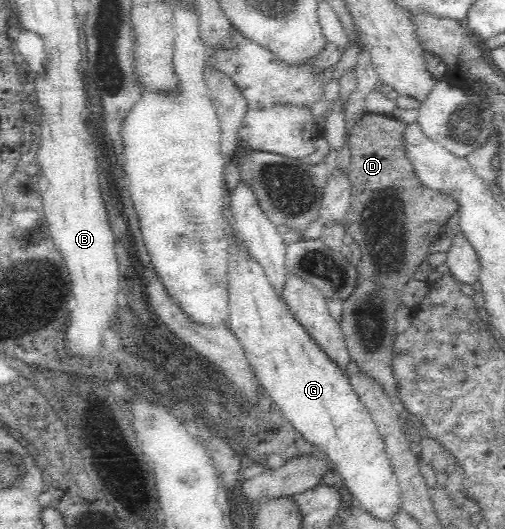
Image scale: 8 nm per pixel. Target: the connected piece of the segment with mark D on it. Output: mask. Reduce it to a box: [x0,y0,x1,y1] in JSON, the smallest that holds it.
[340,113,459,410]

